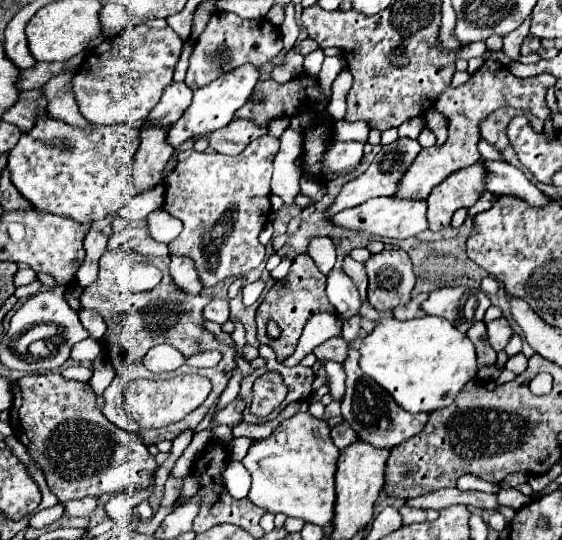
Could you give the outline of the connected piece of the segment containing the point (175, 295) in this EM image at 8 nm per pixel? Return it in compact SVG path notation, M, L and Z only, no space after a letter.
M153 257L149 263L157 265L163 273L161 283L149 291L135 293L123 301L109 301L109 297L105 299L105 293L101 293L99 281L95 281L89 287L85 287L79 297L81 307L97 309L107 323L107 333L103 337L103 345L105 345L109 359L111 359L111 345L115 349L119 349L123 355L121 363L111 361L111 365L115 369L115 377L111 381L111 385L103 391L103 397L105 397L103 414L111 423L127 432L138 431L138 424L123 409L123 389L127 387L127 383L131 379L141 379L147 375L147 369L143 367L141 359L149 351L149 347L153 347L155 343L169 343L175 349L179 349L185 357L191 357L199 351L207 351L207 349L225 349L227 347L227 345L221 345L213 337L213 333L205 329L207 319L203 317L203 309L213 299L213 295L207 295L207 293L191 295L191 293L179 289L169 273L169 257Z

